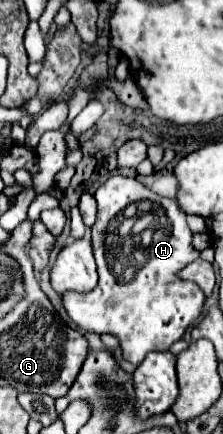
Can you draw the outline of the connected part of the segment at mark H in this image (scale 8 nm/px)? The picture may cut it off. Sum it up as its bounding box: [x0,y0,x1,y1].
[64,175,206,365]

